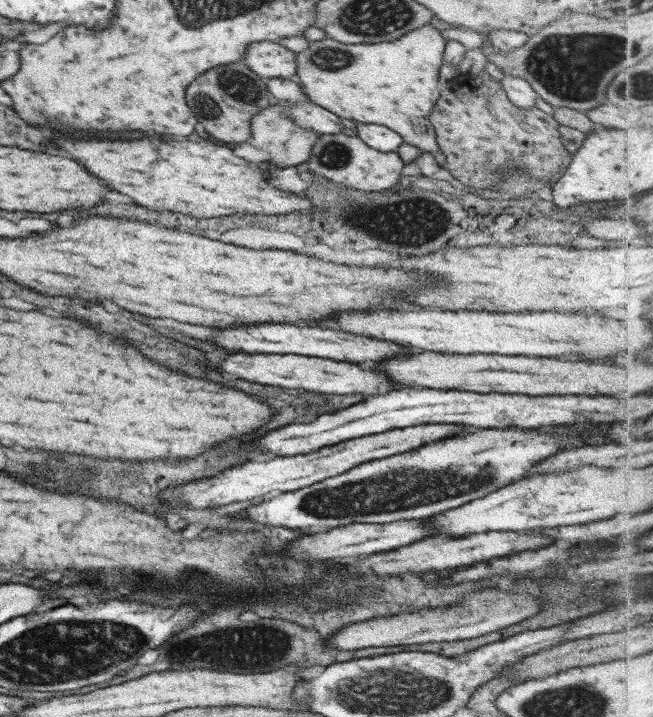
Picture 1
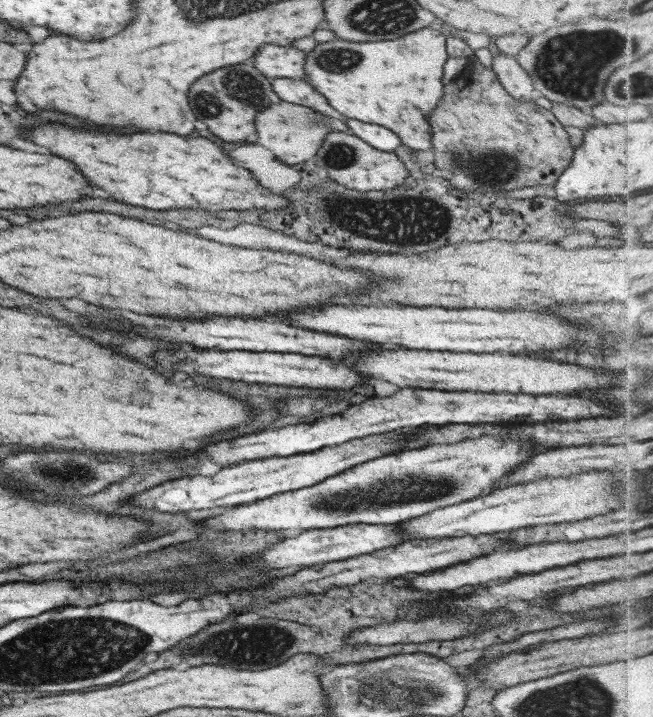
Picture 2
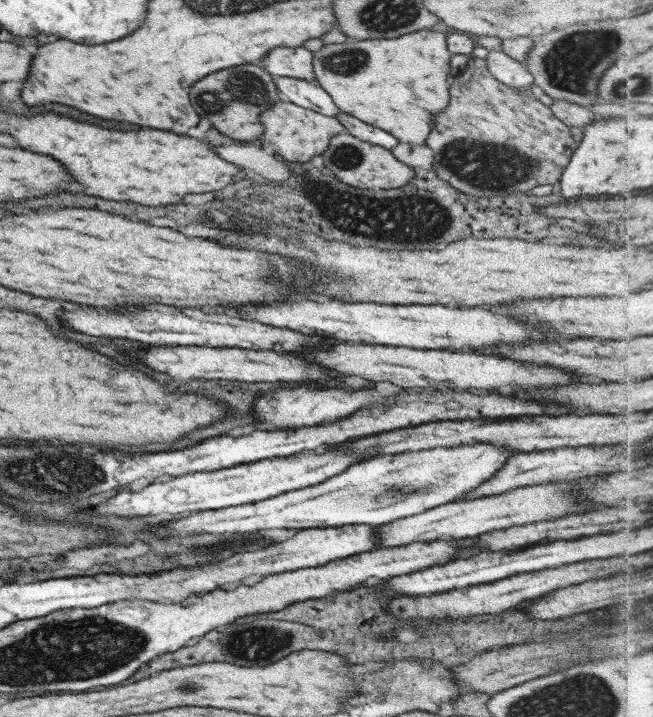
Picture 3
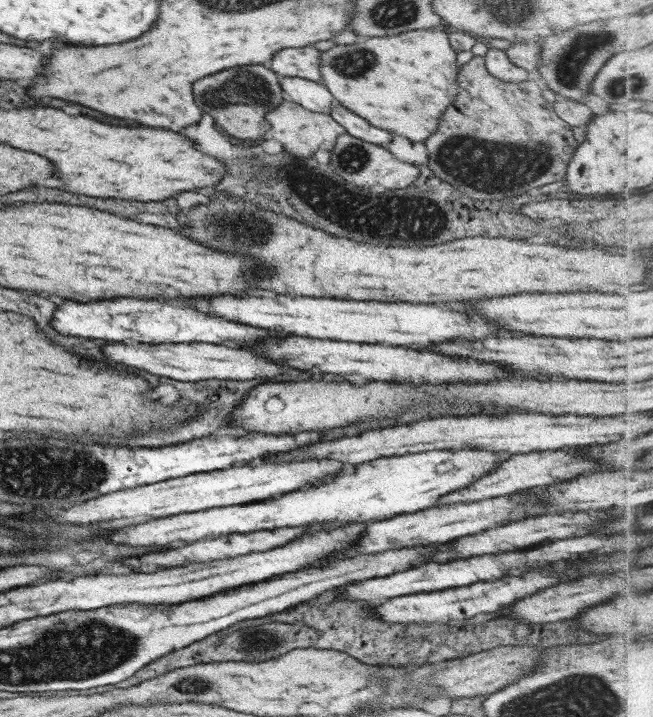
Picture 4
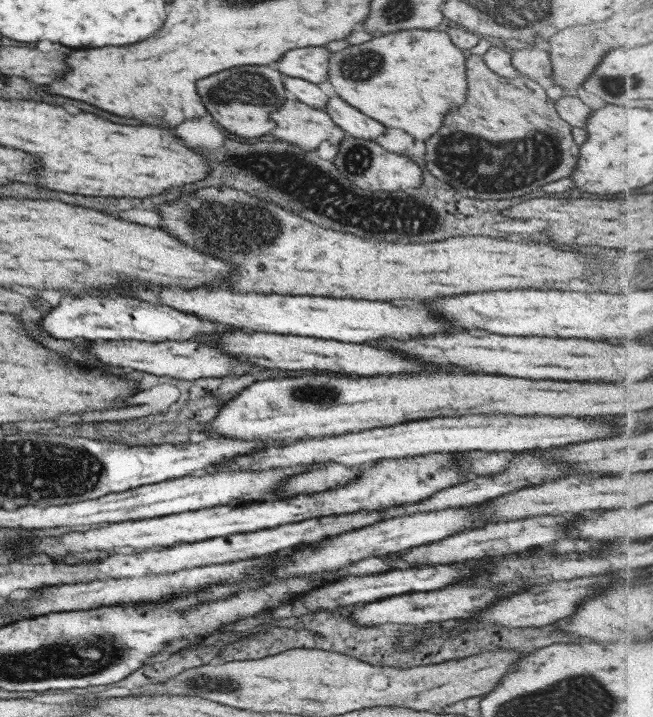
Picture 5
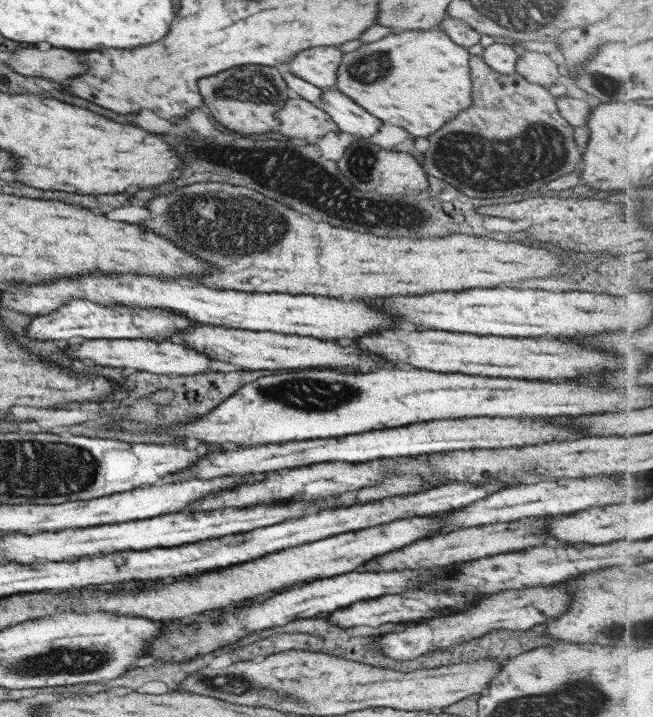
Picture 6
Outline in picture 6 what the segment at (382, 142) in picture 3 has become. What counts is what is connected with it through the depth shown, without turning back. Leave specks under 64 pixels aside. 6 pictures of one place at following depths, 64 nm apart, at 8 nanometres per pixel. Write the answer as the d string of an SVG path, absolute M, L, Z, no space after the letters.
M328 90L321 94L321 109L330 115L340 131L368 139L382 126L382 120L368 114L362 106L356 106L341 90Z

